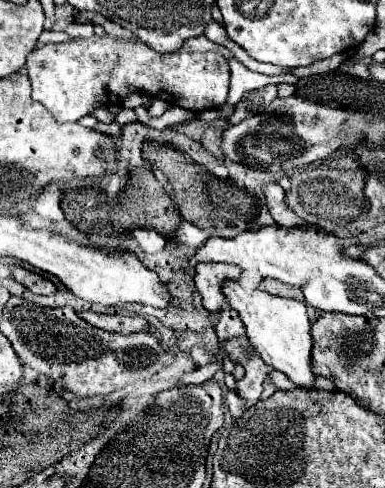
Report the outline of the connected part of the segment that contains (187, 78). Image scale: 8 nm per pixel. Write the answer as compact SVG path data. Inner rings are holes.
M93 34L91 38L73 38L69 42L45 44L41 48L35 48L27 56L27 74L33 84L33 100L41 102L61 124L81 120L83 116L91 114L97 106L121 106L125 98L133 92L141 92L151 98L161 98L171 106L181 106L193 112L219 108L227 102L231 78L229 60L221 52L189 52L185 48L179 48L177 52L161 54L151 50L149 44L141 40L115 38L109 34Z

